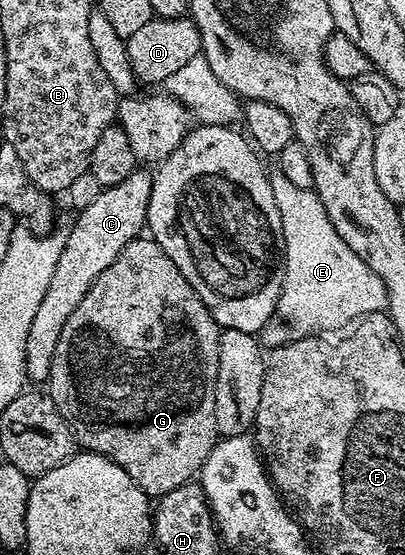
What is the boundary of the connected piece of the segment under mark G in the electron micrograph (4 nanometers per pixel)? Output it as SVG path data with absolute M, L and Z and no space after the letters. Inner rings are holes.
M141 236L133 240L120 253L118 260L114 260L112 267L104 272L90 288L90 292L84 297L83 314L84 338L80 334L73 336L72 343L68 346L68 359L61 366L59 363L50 375L50 383L52 382L50 397L56 402L58 412L62 412L62 416L71 424L77 443L85 451L101 454L103 458L117 462L149 496L163 496L169 494L174 488L189 485L199 475L204 462L218 441L214 404L216 403L221 327L216 325L216 320L212 317L208 305L200 299L196 287L178 268L178 264L160 247L160 243L151 236Z

